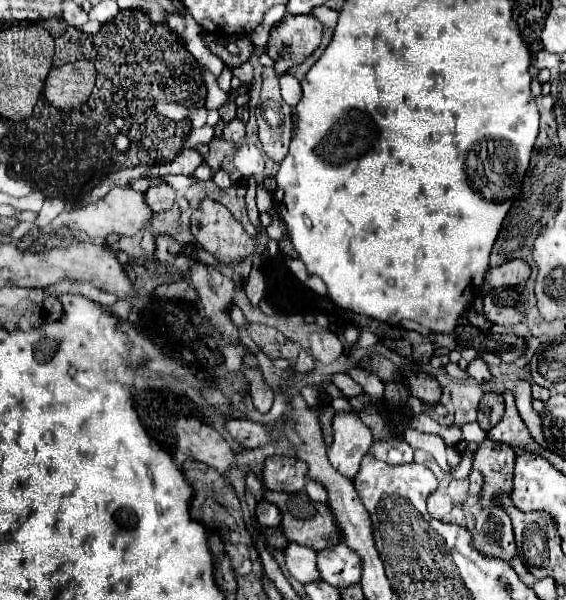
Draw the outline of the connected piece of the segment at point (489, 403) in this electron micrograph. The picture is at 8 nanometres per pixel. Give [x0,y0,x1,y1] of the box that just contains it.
[479,392,505,432]

